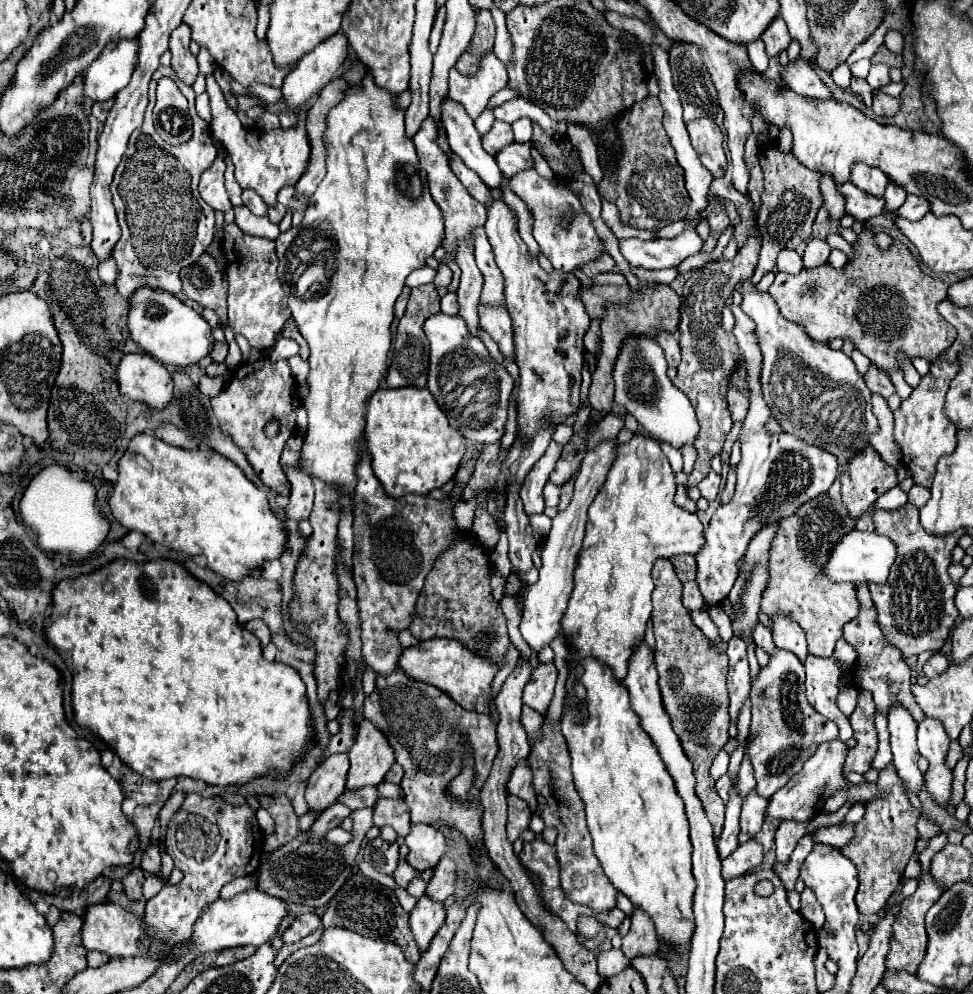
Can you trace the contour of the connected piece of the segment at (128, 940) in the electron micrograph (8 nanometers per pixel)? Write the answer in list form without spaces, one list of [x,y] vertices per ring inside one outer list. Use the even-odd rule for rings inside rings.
[[[113,902],[91,904],[85,908],[81,936],[83,936],[83,946],[87,950],[101,950],[109,956],[137,956],[137,954],[143,956],[147,954],[149,948],[149,938],[141,930],[141,920],[133,912]]]

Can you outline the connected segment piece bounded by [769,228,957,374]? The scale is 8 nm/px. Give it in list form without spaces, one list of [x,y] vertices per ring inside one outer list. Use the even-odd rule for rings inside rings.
[[[865,228],[859,234],[857,244],[853,244],[853,250],[853,258],[839,270],[823,264],[817,268],[803,268],[797,276],[779,272],[775,276],[775,282],[769,286],[769,294],[775,298],[781,314],[787,320],[805,326],[807,334],[817,342],[829,342],[835,338],[851,340],[853,346],[861,354],[865,354],[883,374],[903,370],[895,358],[897,354],[905,354],[909,362],[915,358],[927,358],[929,362],[933,362],[941,352],[945,352],[945,348],[953,344],[957,336],[953,324],[949,324],[937,312],[939,300],[947,298],[947,284],[941,278],[927,276],[903,242],[893,240],[889,248],[881,250],[875,242],[875,230]]]

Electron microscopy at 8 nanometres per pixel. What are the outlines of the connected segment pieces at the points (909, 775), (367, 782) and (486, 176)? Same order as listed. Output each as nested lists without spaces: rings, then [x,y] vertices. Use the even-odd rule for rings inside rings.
[[[893,702],[889,708],[889,734],[891,734],[891,750],[893,750],[893,764],[901,780],[907,782],[907,788],[919,792],[923,784],[923,774],[917,768],[919,752],[917,752],[917,722],[907,708]]]
[[[363,720],[357,728],[357,740],[349,750],[349,760],[351,768],[347,774],[347,790],[357,790],[383,782],[395,762],[395,754],[387,738],[369,720]]]
[[[449,96],[445,98],[445,116],[441,116],[441,122],[451,150],[457,152],[457,156],[475,170],[489,188],[503,186],[501,170],[495,158],[483,150],[481,136],[473,120],[469,120],[469,116],[465,116],[465,108],[461,108],[461,104],[453,104]]]

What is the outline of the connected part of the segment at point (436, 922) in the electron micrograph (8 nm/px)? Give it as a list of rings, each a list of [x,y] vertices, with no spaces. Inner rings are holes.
[[[427,896],[419,898],[417,906],[411,912],[411,932],[413,938],[417,940],[417,946],[421,952],[425,952],[425,948],[429,948],[433,936],[437,934],[437,930],[441,928],[445,920],[445,908],[439,902],[429,900]]]

